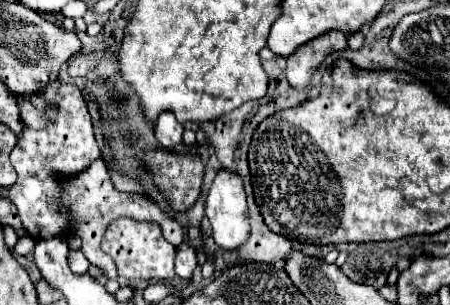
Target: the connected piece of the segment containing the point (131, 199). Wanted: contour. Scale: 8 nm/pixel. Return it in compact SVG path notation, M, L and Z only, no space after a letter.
M96 160L88 170L68 178L64 182L64 204L70 208L72 214L76 214L80 220L78 220L78 226L76 226L76 236L80 236L82 240L82 252L84 256L90 260L92 266L100 268L104 272L106 278L112 278L116 280L118 278L118 270L116 270L116 264L112 262L110 256L106 256L102 250L100 250L100 240L104 236L104 230L106 226L120 218L120 216L128 216L128 218L134 218L134 220L152 220L152 222L158 222L162 232L164 232L164 238L174 244L174 246L180 246L184 242L184 228L180 222L176 222L174 218L170 218L162 208L158 208L154 202L146 200L144 196L140 194L130 194L130 192L120 192L114 188L112 180L110 180L110 174L106 170L106 164L104 160Z

